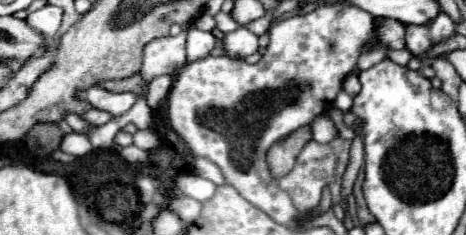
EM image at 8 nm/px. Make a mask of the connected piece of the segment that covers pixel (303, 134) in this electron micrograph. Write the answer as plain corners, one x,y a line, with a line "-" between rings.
302,126
294,134
288,134
288,138
272,144
272,148
266,154
266,162
268,162
268,170
270,170
272,178
278,180
292,170
294,160
298,158
302,146
308,140
312,140
310,126

